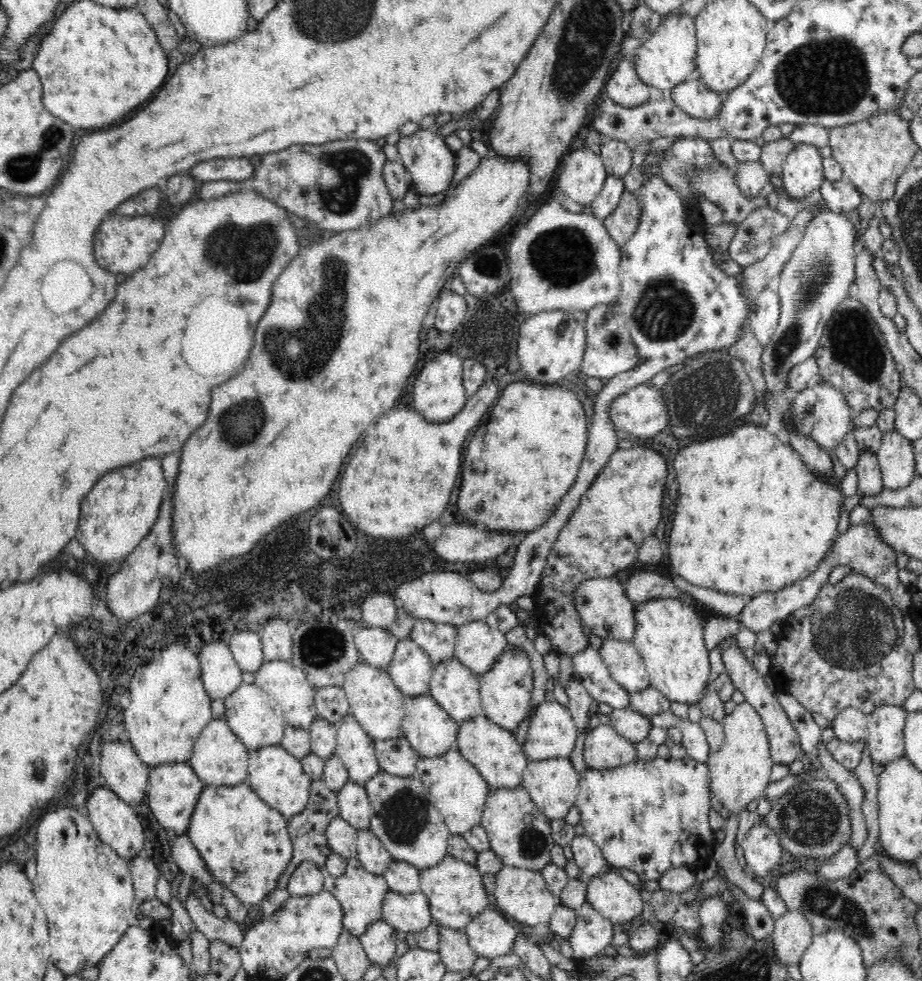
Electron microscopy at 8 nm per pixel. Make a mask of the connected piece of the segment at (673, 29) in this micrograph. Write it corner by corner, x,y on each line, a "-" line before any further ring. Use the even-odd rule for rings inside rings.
670,13
661,18
658,28
631,56
635,74
647,86
654,86
660,92
670,91
676,84
689,80
692,72
696,72
696,46
694,18
683,13

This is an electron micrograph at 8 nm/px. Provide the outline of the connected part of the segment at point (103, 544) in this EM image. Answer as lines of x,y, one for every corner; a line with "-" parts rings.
148,457
107,472
82,502
82,516
75,538
80,540
92,558
117,566
154,526
165,493
166,477
161,459

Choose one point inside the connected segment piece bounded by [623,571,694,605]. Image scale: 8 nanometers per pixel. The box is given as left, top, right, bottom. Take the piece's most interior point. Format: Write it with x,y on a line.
642,586

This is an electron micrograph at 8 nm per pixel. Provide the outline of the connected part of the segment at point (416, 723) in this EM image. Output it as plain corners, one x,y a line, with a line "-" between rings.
432,695
405,697
405,717
401,724
401,734
410,742
418,756
430,758
454,748
458,729
456,721
436,702

